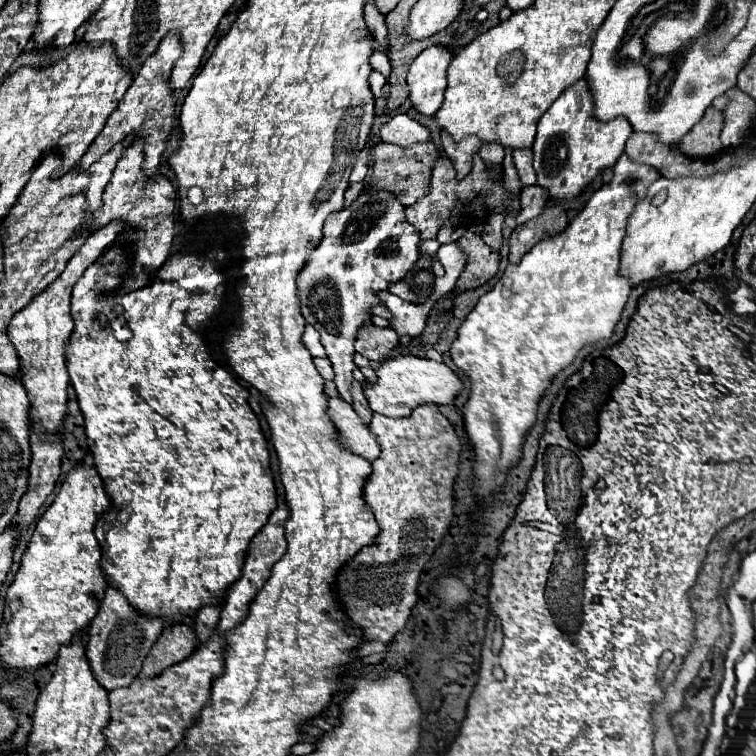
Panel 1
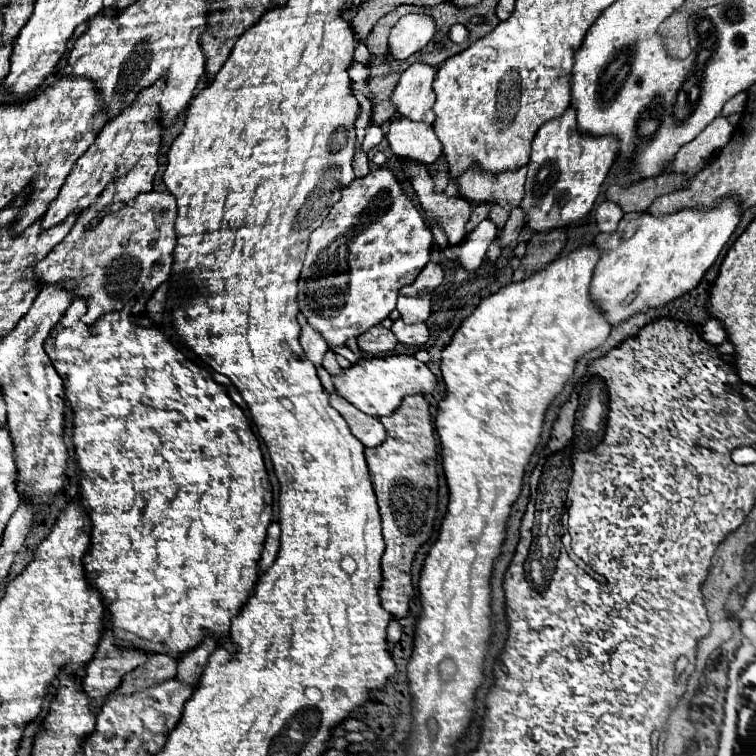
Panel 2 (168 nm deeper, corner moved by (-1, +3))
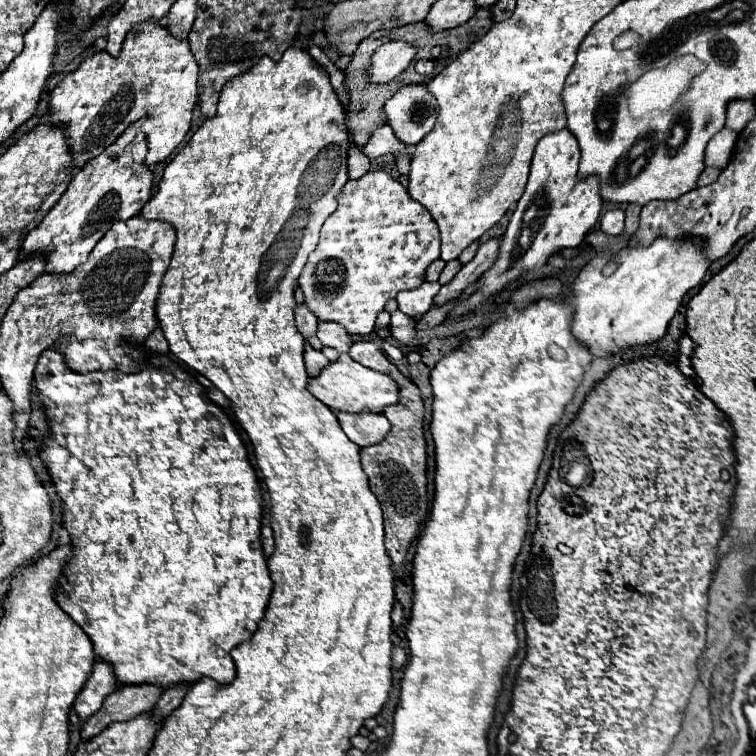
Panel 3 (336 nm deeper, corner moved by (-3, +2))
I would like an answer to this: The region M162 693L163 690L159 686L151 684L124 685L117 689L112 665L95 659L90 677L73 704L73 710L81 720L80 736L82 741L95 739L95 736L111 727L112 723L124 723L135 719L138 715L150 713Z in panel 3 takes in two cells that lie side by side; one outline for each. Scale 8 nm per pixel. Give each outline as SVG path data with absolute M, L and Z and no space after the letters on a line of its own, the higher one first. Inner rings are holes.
M95 659L90 677L73 704L73 710L78 714L81 723L86 722L95 712L99 712L104 700L116 689L112 665Z
M151 684L124 685L116 689L104 700L99 712L81 723L82 741L95 739L112 723L124 723L138 715L150 713L162 693L159 686Z

